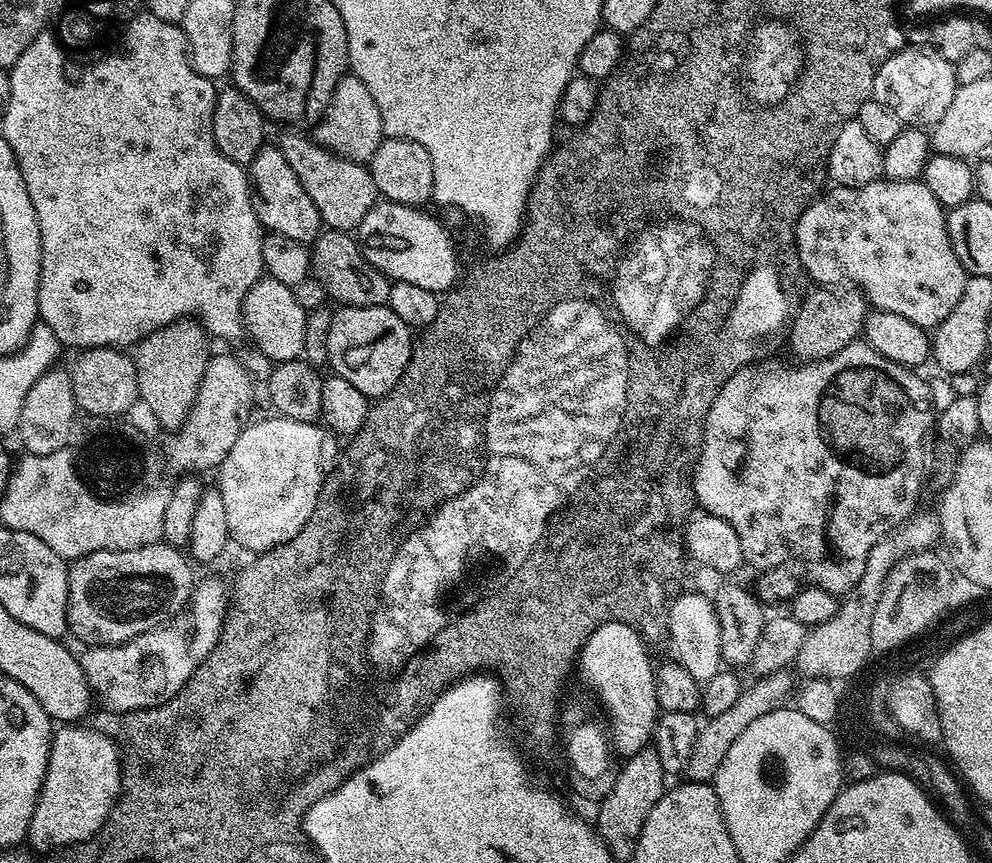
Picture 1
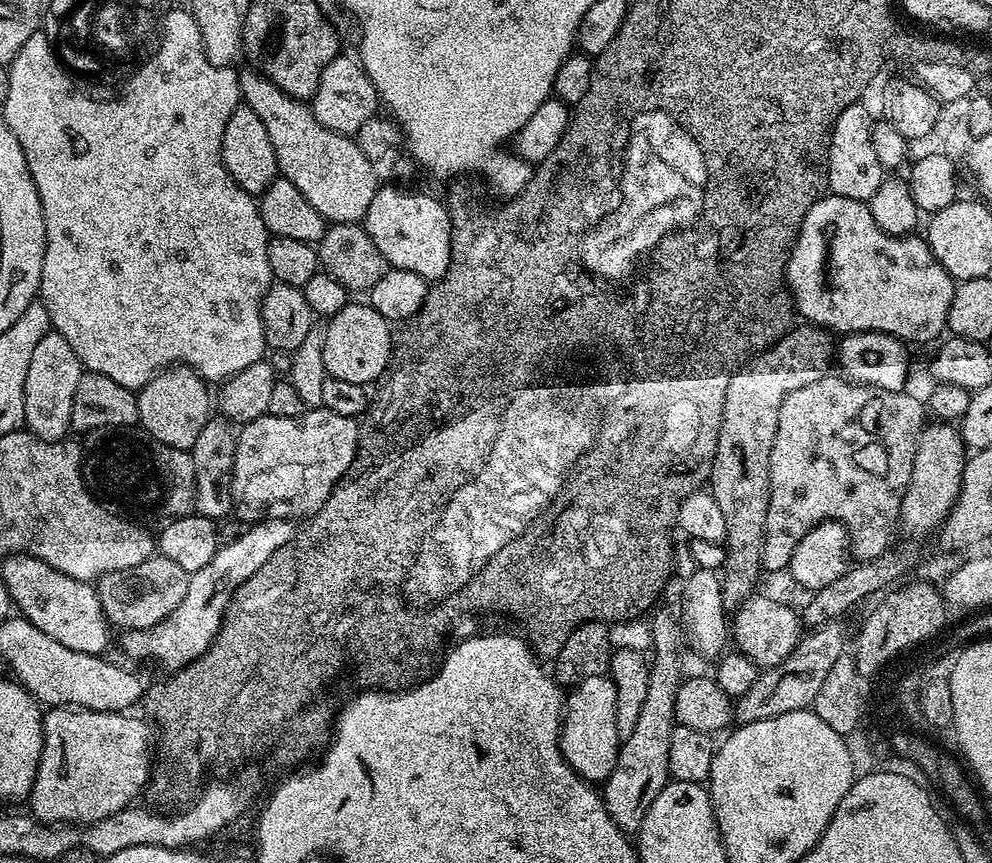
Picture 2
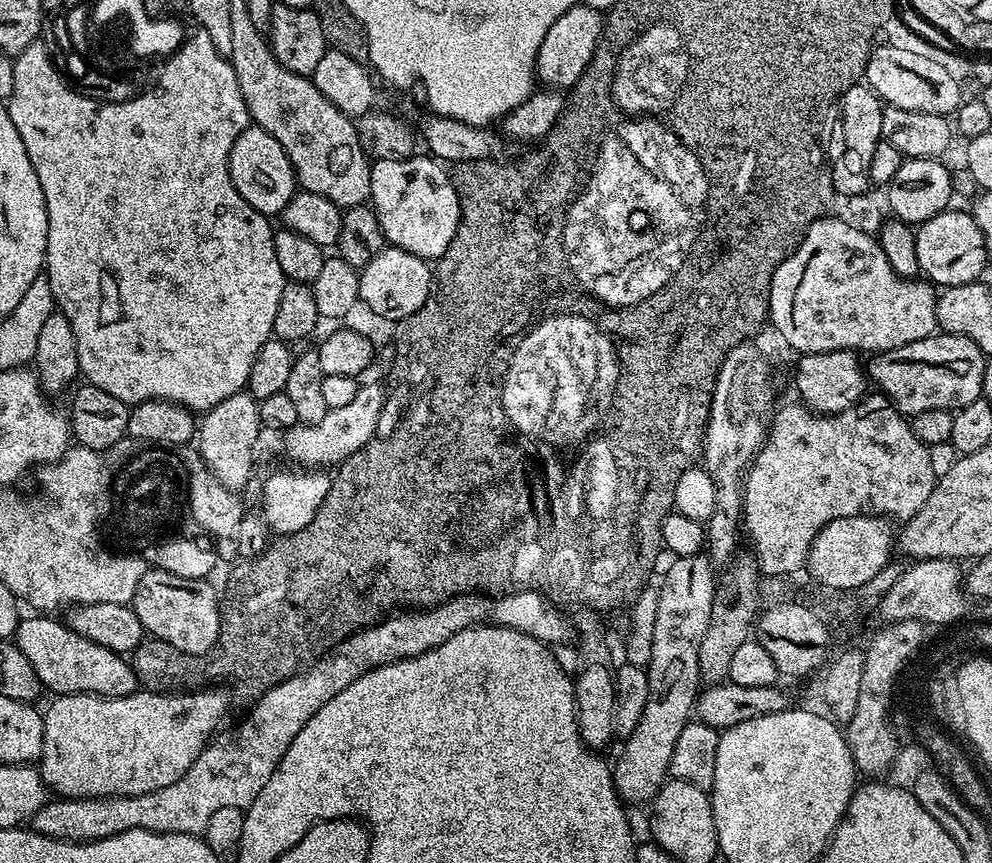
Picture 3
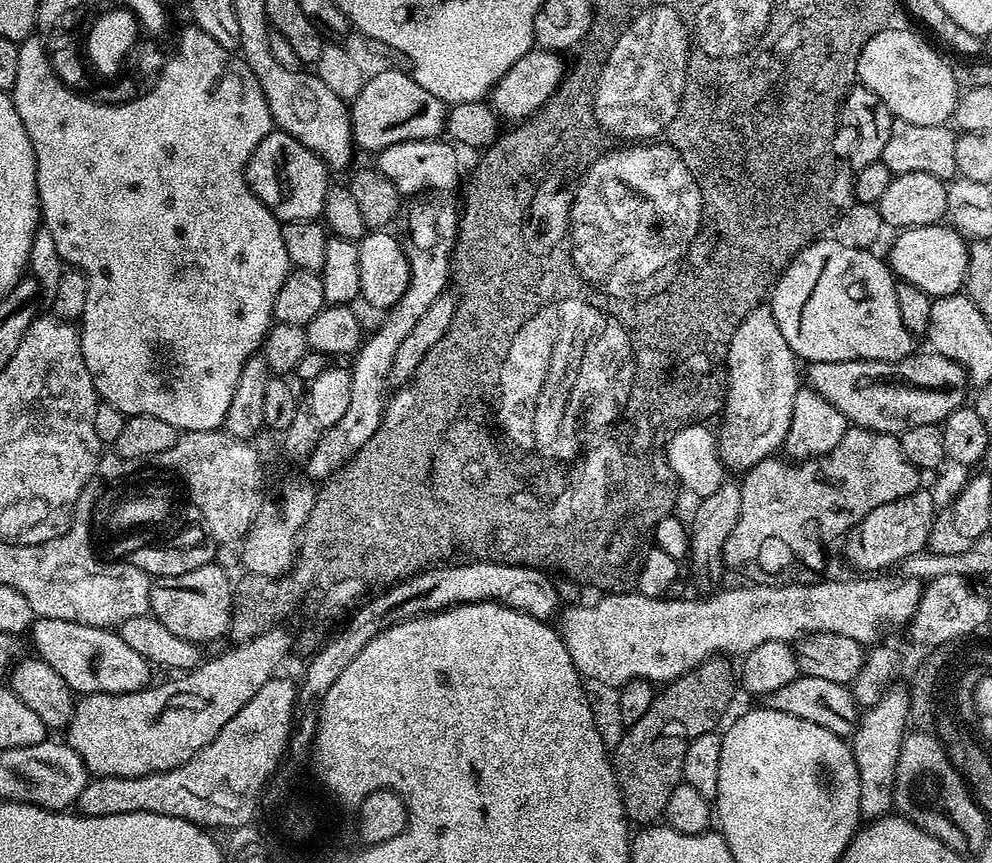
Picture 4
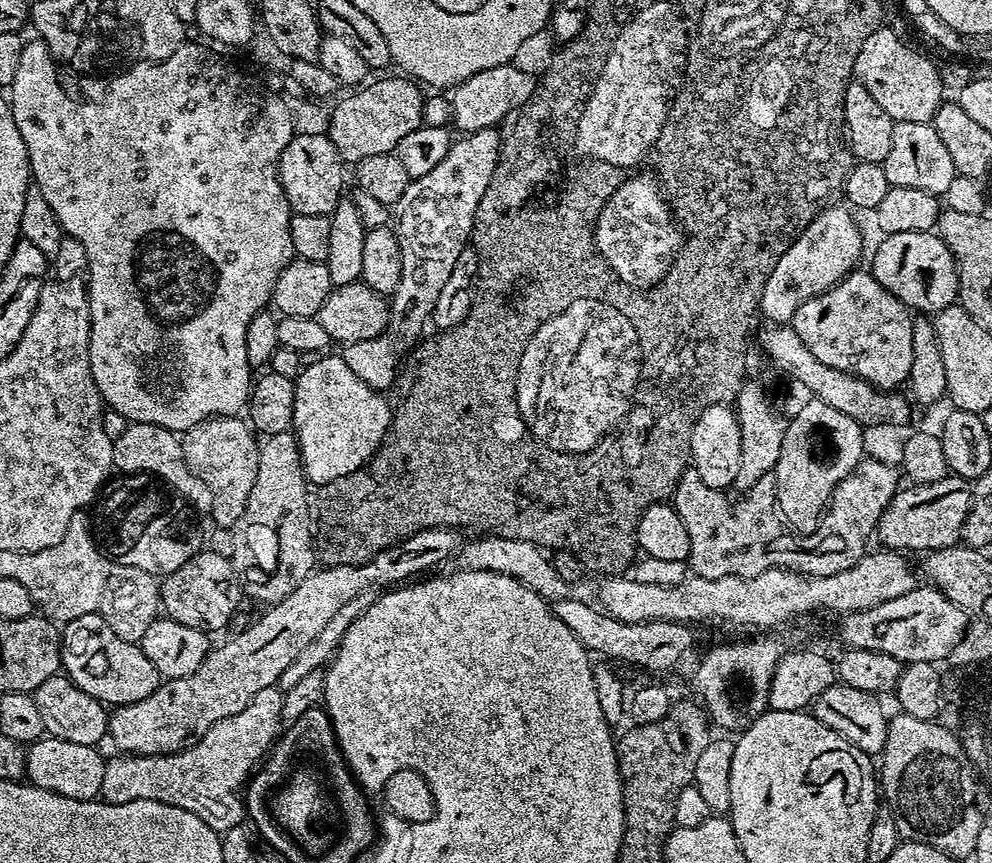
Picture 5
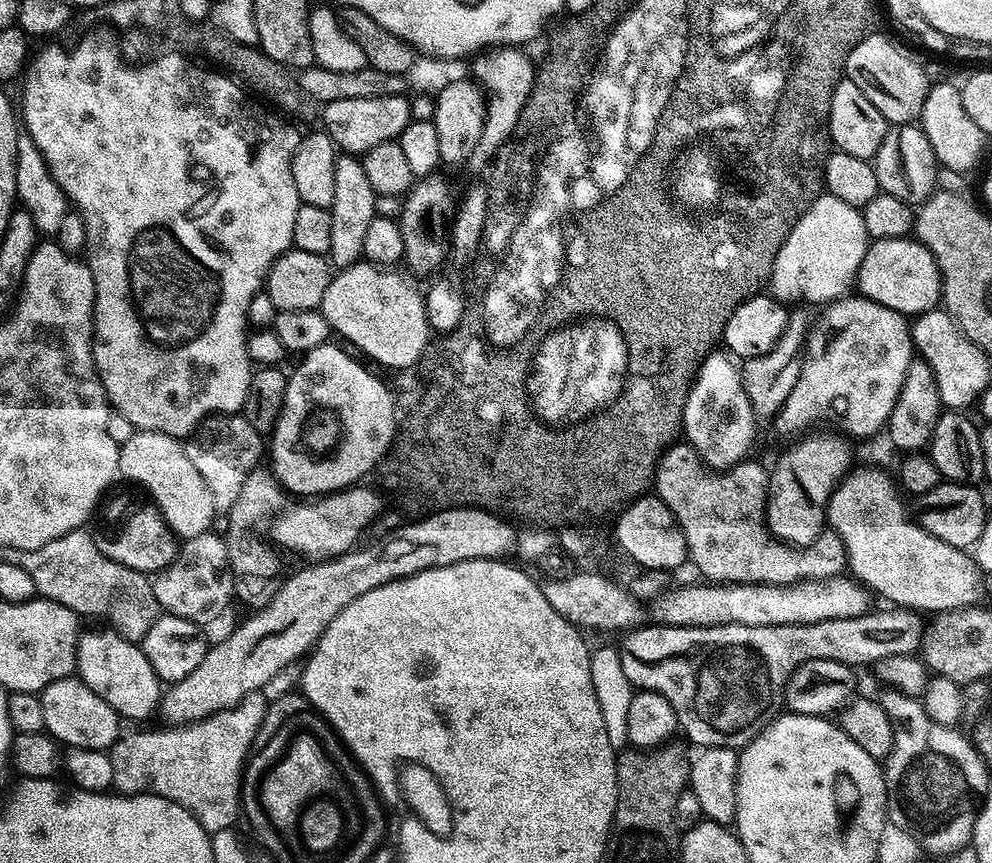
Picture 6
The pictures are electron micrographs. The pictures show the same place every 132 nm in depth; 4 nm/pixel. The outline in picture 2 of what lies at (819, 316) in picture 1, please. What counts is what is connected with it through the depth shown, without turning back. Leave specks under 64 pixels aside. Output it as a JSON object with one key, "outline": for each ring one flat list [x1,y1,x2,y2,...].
{"outline":[[793,327,772,347,756,353,732,375,730,386,726,389,722,426,718,430,718,446,708,475,708,484,714,502,718,502,718,510,722,510,722,518,726,522,726,534,722,541,725,563,721,588,724,606,728,610,739,608,744,600,753,595,757,589,756,582,759,576,762,576,766,514,770,510,770,450,774,446,774,434,778,434,778,410,782,410,782,402,786,402,786,398,794,394,794,390,802,390,802,386,810,386,810,382,818,382,822,377,829,375,831,368,828,367,831,364,833,367,834,364,834,340,831,340,833,337,823,328,803,327]]}

